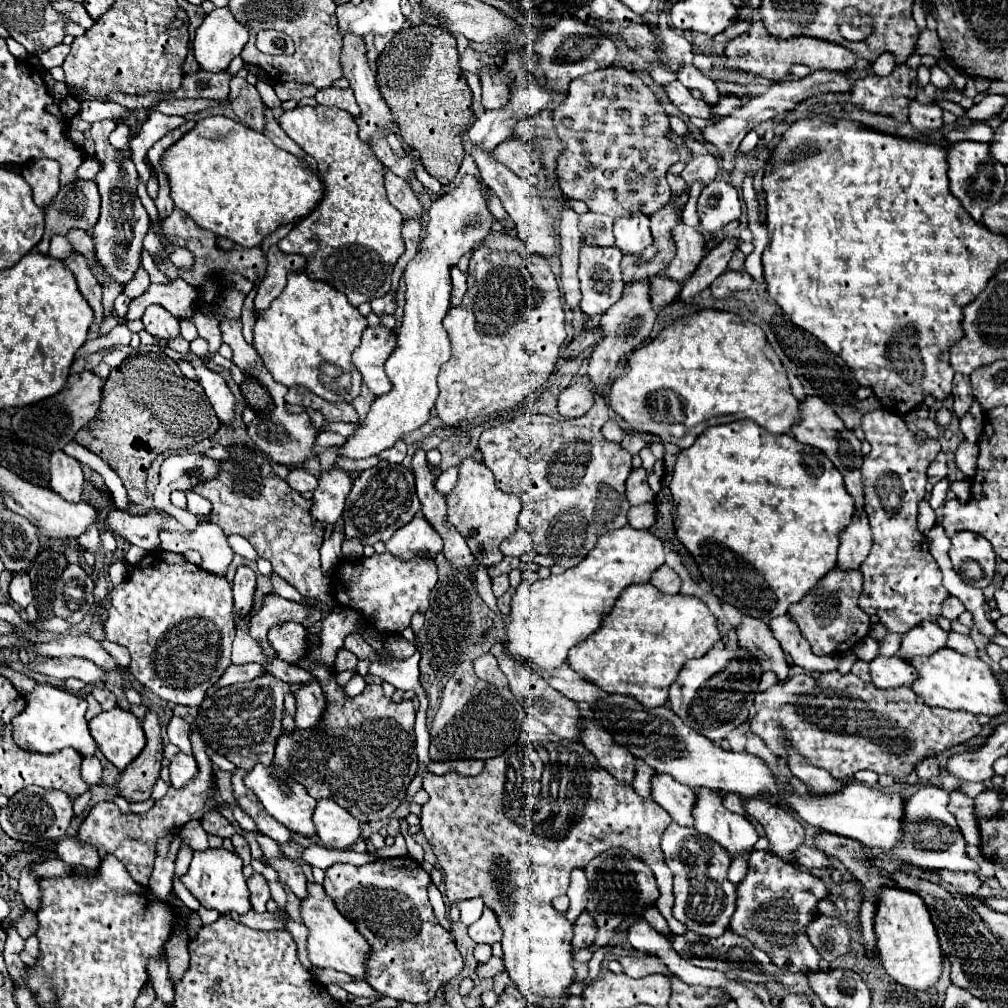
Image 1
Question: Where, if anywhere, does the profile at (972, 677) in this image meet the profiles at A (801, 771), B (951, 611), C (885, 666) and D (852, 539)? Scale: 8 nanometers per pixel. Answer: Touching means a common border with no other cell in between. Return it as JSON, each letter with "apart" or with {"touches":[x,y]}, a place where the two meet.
{"A":"apart","B":"apart","C":{"touches":[914,668]},"D":"apart"}

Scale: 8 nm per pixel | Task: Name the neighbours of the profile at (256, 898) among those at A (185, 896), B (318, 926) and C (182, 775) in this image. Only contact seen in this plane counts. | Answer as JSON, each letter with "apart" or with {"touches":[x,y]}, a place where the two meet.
{"A":"apart","B":"apart","C":"apart"}

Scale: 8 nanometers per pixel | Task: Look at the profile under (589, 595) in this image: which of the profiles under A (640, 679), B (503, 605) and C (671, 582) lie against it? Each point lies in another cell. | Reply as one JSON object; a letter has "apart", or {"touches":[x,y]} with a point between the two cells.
{"A":{"touches":[603,615]},"B":{"touches":[511,603]},"C":{"touches":[653,571]}}

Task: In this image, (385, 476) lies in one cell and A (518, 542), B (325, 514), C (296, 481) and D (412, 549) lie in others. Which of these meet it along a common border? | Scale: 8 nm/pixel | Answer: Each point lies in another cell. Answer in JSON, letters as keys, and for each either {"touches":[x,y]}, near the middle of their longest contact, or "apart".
{"A":"apart","B":{"touches":[346,497]},"C":"apart","D":{"touches":[403,525]}}

